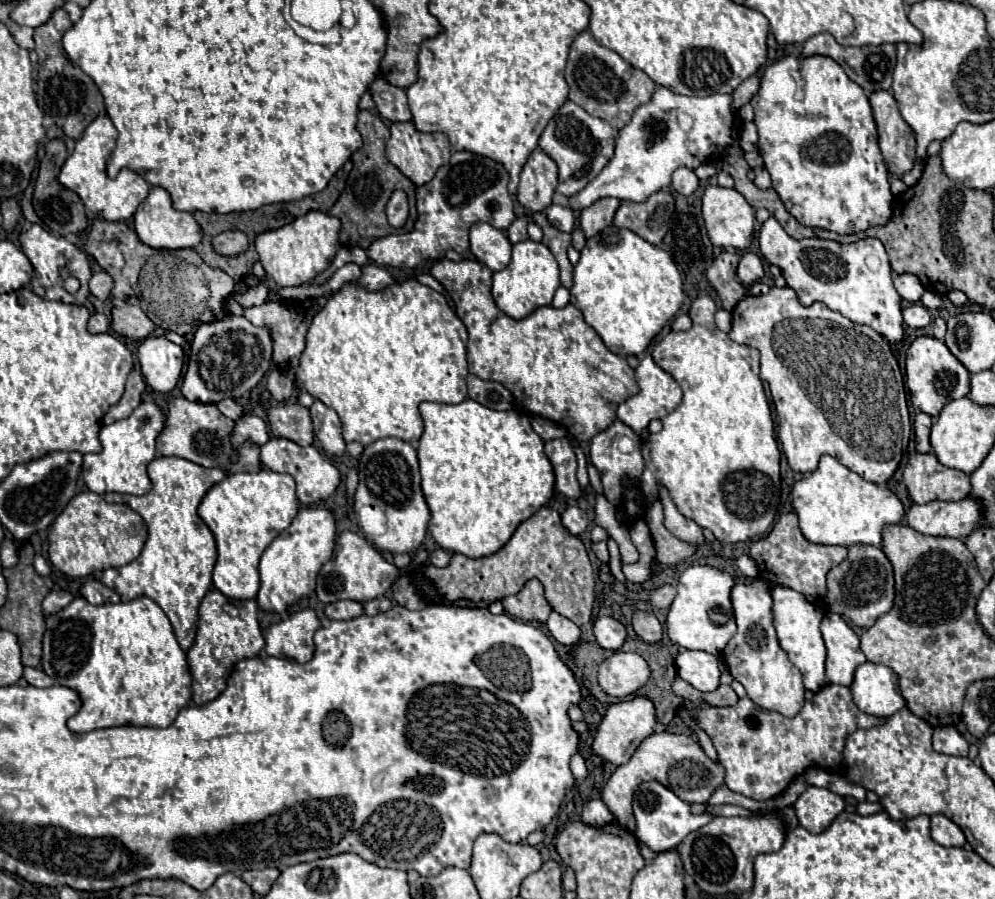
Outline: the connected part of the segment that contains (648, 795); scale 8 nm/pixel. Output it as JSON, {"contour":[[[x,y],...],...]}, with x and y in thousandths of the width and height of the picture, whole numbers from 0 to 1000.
{"contour":[[[652,868],[640,874],[636,885],[636,905],[640,912],[640,932],[658,948],[678,943],[692,925],[709,919],[717,910],[717,905],[696,908],[692,901],[692,894],[686,892],[682,885],[678,885],[672,877],[668,877],[660,868]]]}

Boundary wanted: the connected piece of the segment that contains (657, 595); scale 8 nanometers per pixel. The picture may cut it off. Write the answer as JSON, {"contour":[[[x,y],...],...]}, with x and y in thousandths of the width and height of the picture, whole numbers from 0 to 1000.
{"contour":[[[668,650],[668,652],[660,654],[660,656],[654,661],[654,667],[652,667],[652,670],[654,670],[656,674],[660,674],[660,676],[672,676],[678,663],[680,663],[680,656],[678,656],[676,652]]]}

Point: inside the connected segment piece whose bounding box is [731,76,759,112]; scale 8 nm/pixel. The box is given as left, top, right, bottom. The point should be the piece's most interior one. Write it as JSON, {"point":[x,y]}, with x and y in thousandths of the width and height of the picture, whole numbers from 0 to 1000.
{"point":[749,100]}

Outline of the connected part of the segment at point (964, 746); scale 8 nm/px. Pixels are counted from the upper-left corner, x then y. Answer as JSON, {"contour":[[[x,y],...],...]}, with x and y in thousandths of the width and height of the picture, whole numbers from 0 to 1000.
{"contour":[[[944,808],[938,814],[938,832],[952,841],[972,841],[974,828],[958,808]]]}

